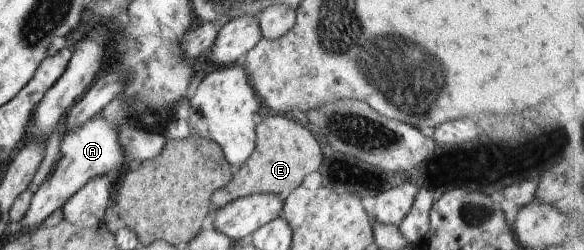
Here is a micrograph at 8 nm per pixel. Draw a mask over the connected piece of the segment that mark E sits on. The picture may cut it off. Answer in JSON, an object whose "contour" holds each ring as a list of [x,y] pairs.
{"contour":[[[266,115],[255,128],[255,145],[244,162],[242,180],[236,178],[238,194],[272,193],[286,198],[294,188],[300,186],[304,176],[318,170],[322,156],[320,146],[312,137],[313,133],[300,122],[284,115]]]}

